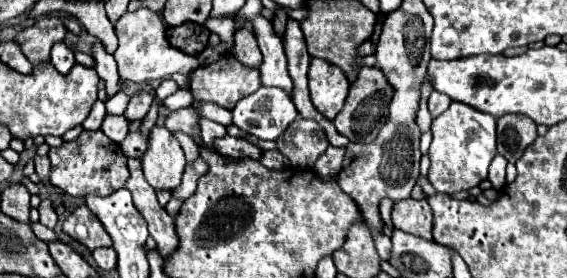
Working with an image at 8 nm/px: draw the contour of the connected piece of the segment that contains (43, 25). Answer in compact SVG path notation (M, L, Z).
M38 18L32 26L20 30L20 34L16 36L16 40L20 42L20 48L24 52L24 56L36 64L40 60L48 60L50 58L50 48L54 42L64 40L64 24L60 18Z

